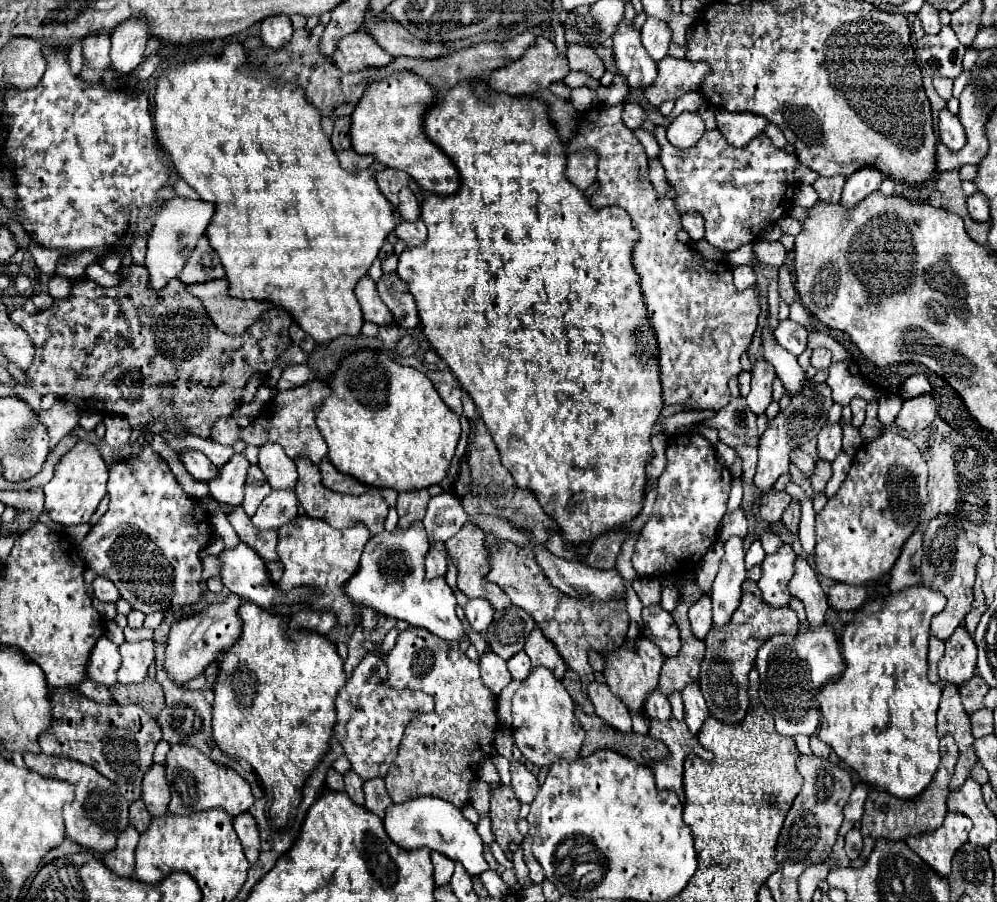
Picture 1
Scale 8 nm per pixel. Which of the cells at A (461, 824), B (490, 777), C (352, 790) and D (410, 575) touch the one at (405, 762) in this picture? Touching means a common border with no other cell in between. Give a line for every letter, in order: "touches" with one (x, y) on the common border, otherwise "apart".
A: touches (431, 796)
B: touches (481, 764)
C: apart
D: touches (434, 634)

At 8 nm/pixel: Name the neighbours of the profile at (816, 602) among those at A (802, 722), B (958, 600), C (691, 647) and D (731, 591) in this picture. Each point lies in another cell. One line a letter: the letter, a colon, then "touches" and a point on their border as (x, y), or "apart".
A: touches (815, 627)
B: apart
C: apart
D: apart

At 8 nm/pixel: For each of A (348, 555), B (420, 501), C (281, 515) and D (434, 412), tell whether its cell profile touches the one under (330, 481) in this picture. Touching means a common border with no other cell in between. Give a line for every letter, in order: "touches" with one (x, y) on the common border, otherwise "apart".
A: apart
B: apart
C: apart
D: touches (346, 473)

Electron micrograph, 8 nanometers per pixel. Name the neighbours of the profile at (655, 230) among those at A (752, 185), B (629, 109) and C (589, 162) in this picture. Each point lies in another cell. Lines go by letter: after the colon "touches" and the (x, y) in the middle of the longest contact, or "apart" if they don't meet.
A: touches (674, 198)
B: touches (622, 119)
C: touches (594, 153)

